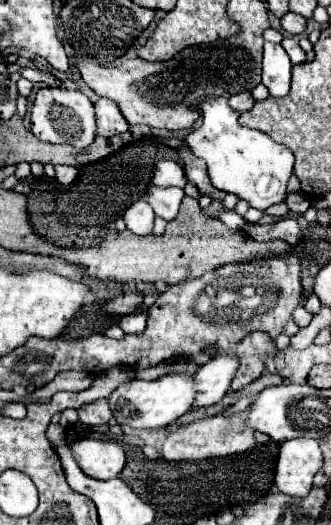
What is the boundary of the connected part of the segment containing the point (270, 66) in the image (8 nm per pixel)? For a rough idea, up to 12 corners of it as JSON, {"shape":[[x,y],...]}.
{"shape":[[266,41],[262,83],[272,97],[290,91],[292,63],[284,47]]}

